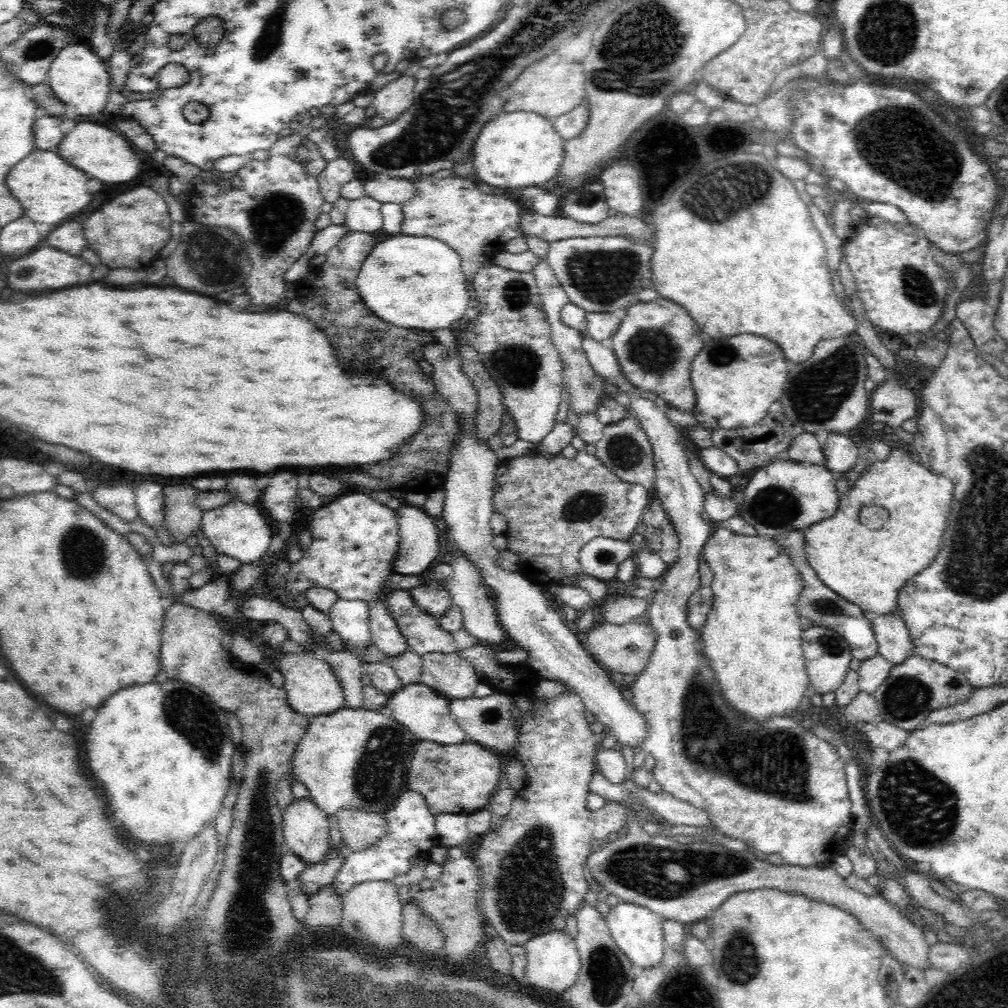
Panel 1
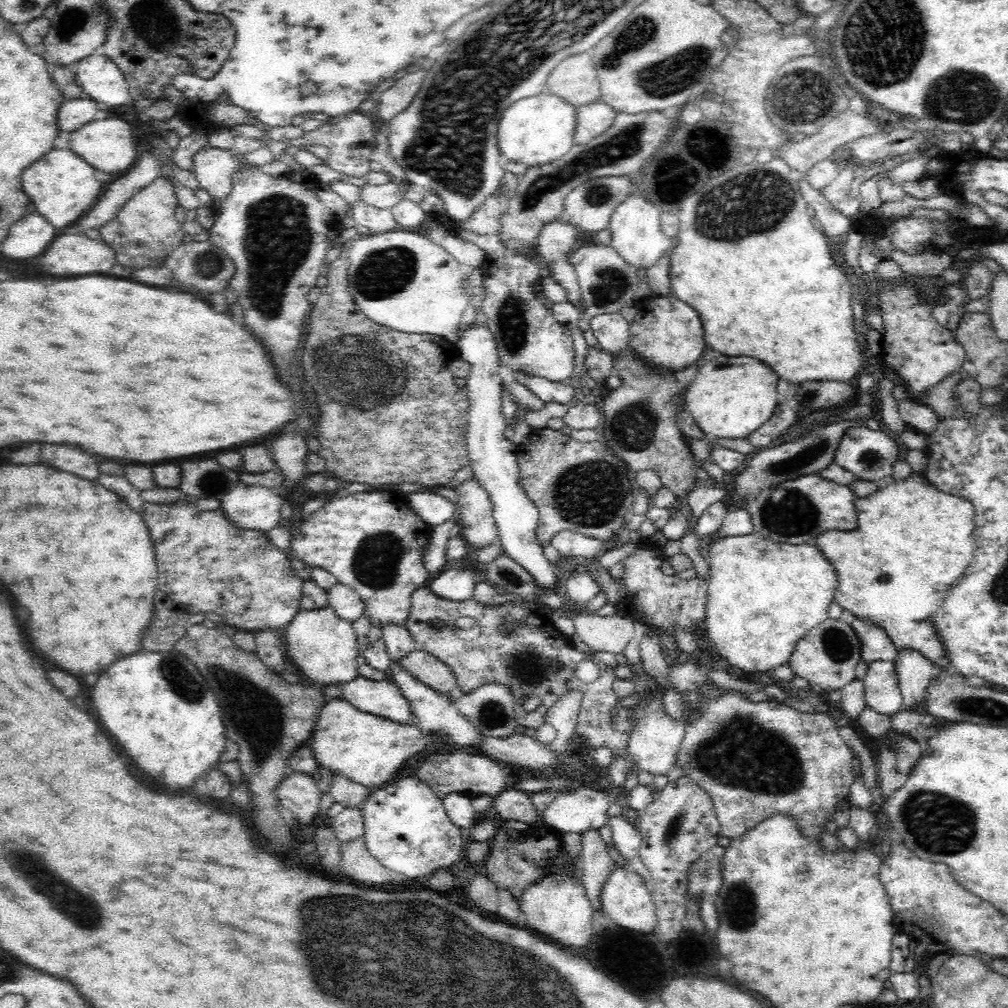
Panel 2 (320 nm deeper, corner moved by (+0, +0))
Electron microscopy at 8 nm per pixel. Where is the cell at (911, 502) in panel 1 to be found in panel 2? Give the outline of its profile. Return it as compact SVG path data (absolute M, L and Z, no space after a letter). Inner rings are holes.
M912 472L906 480L895 480L895 483L872 492L866 498L856 498L854 507L858 511L858 528L856 530L826 531L818 534L813 543L822 550L825 558L834 566L838 574L838 587L833 602L850 611L862 621L870 621L884 629L895 644L896 650L917 650L934 664L946 658L946 647L942 637L929 618L914 618L912 610L904 600L912 594L918 596L914 586L932 584L932 592L944 592L956 584L974 558L976 541L974 541L974 505L955 494L938 490L924 475L924 472Z

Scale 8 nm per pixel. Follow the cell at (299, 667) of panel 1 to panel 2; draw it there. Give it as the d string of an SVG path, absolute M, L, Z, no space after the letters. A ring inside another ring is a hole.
M330 605L312 610L300 610L299 614L283 628L286 636L286 654L300 668L304 676L314 680L317 686L337 685L354 680L358 676L361 655L353 622L340 618Z

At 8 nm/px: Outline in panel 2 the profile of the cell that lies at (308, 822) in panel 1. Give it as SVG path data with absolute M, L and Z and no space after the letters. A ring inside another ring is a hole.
M290 771L277 788L281 805L291 812L294 824L298 827L313 824L321 817L321 795L318 783L312 775L298 771Z

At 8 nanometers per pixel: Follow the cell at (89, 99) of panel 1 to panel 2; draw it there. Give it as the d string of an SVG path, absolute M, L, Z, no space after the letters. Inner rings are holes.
M102 52L78 61L77 84L100 106L131 105L129 85L116 63Z

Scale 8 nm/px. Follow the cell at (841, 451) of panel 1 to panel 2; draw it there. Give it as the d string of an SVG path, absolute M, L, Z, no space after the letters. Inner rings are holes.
M863 424L860 427L851 427L843 434L842 440L835 452L835 463L838 466L852 472L856 480L882 480L886 476L892 475L894 464L900 458L900 448L898 442L895 442L886 430L872 430Z

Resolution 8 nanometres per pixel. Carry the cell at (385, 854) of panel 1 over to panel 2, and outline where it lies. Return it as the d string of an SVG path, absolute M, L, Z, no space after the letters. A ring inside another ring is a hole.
M417 776L403 777L397 782L377 789L369 794L362 808L364 817L363 835L368 851L372 853L391 872L400 872L406 878L432 874L437 868L453 867L464 856L467 839L450 819L443 805L443 799L438 798L433 790Z

